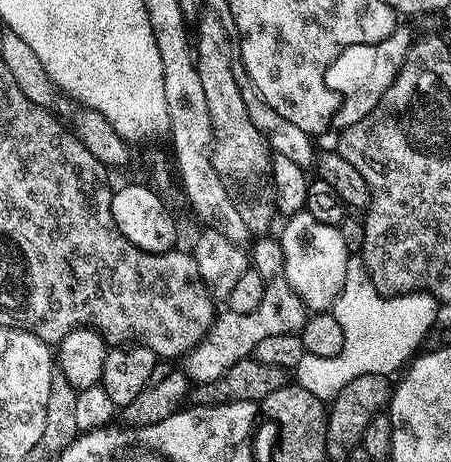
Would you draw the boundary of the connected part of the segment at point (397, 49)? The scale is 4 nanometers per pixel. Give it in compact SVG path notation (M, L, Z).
M398 26L384 40L376 44L350 45L330 62L324 82L327 88L339 94L338 110L331 122L335 131L341 132L359 123L380 102L398 75L398 67L402 66L411 45L409 30Z

